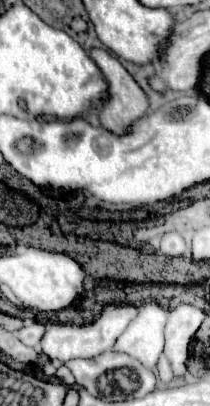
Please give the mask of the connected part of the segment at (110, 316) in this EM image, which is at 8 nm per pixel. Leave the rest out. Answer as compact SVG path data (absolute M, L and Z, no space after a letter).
M108 305L100 313L100 317L92 325L76 327L76 325L50 325L46 327L46 333L40 341L40 351L48 355L50 359L58 359L62 363L72 361L72 359L90 359L98 357L98 353L110 351L118 335L128 327L128 323L136 317L138 309L132 305Z

